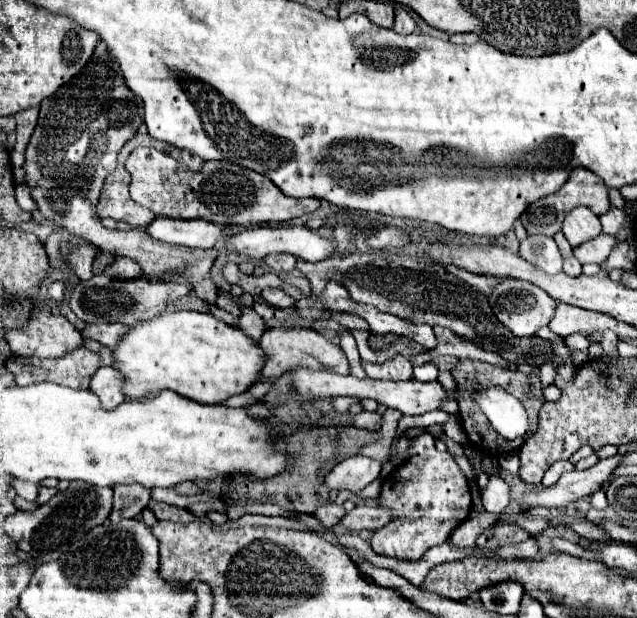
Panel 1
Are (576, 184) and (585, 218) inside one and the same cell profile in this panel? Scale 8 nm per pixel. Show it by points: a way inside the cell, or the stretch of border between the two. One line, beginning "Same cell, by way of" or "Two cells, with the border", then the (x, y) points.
Two cells, with the border (561, 231), (567, 213), (570, 213), (575, 207), (588, 207), (595, 215), (599, 216)

